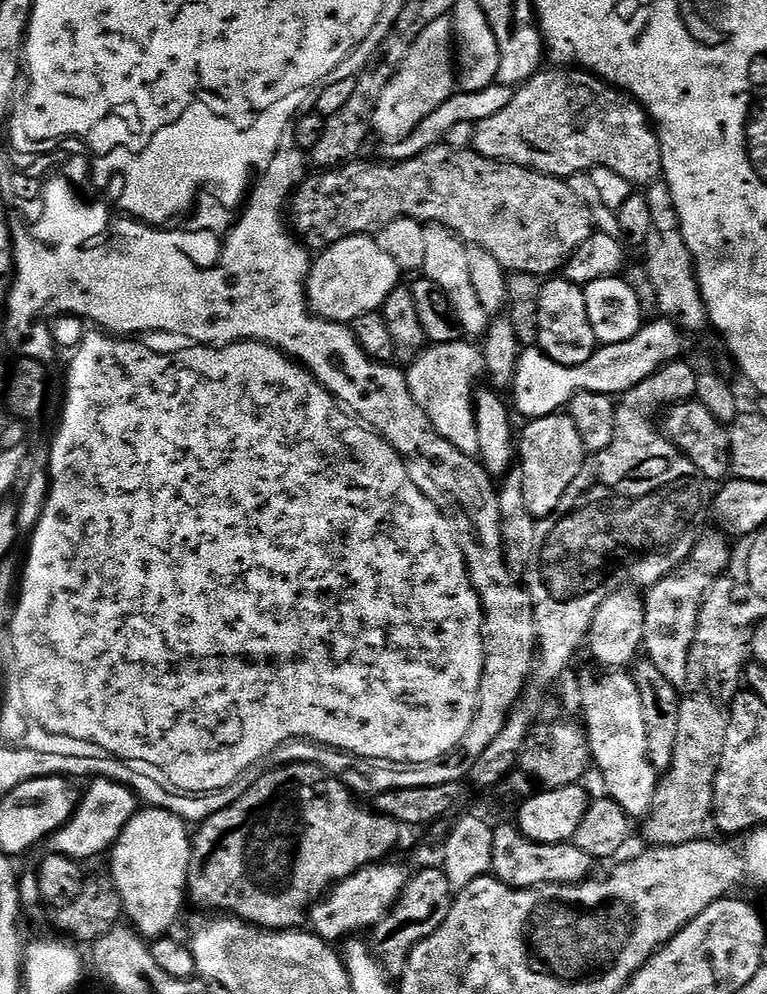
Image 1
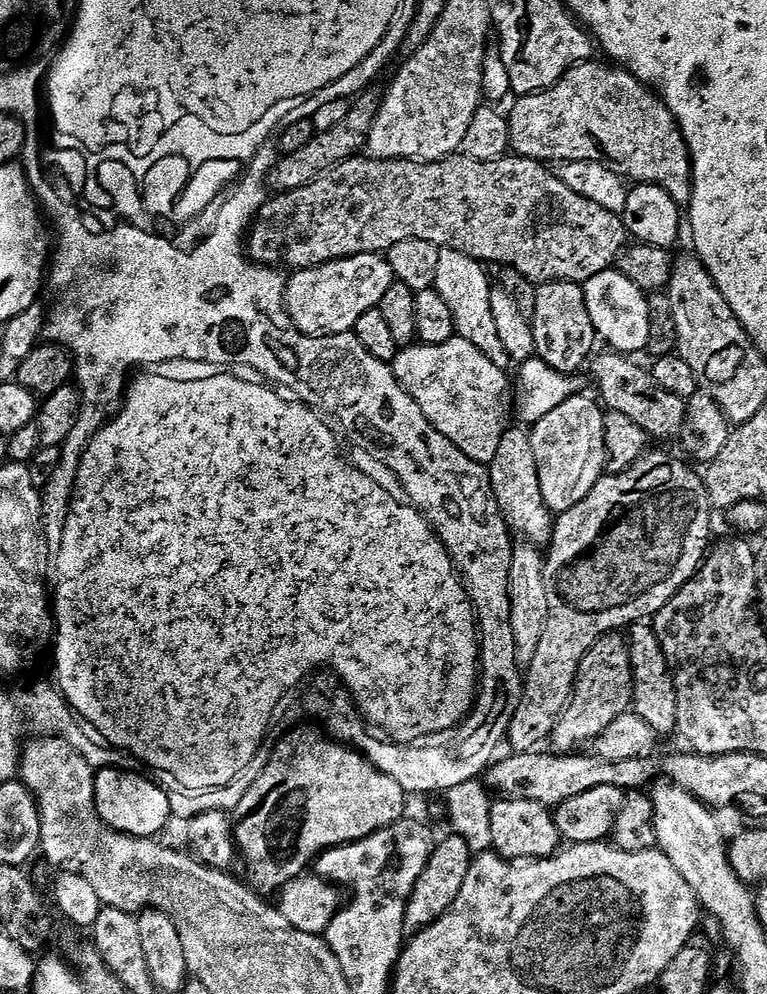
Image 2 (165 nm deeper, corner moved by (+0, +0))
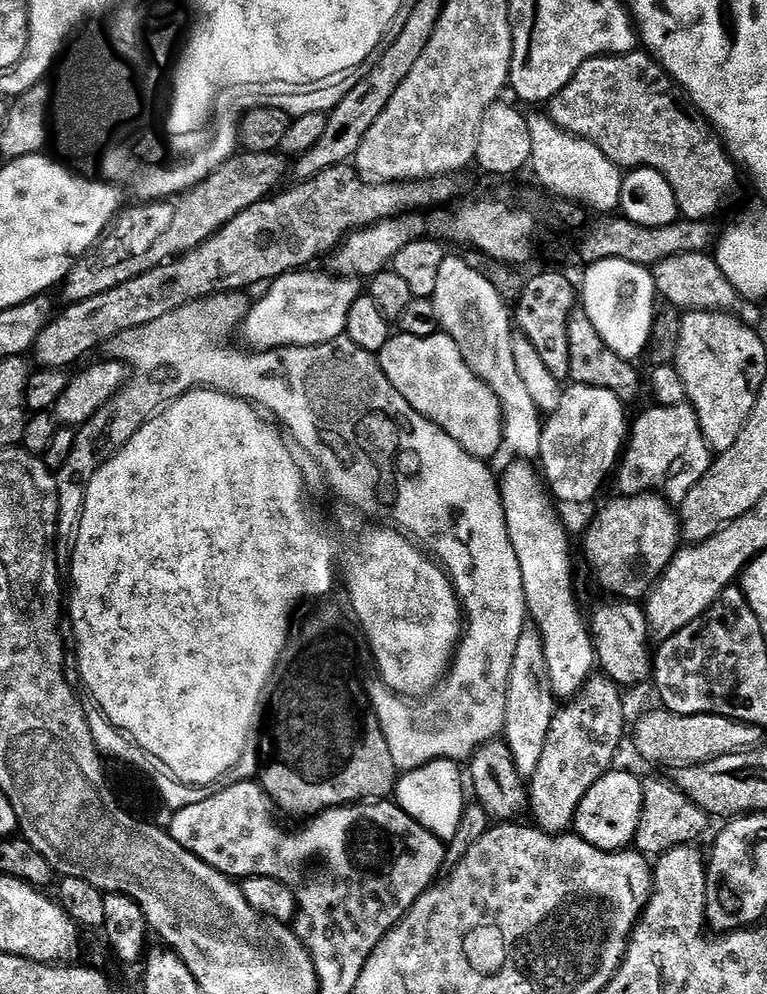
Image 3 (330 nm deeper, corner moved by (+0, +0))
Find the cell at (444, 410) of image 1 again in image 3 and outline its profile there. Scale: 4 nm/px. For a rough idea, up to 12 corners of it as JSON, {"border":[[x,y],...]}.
{"border":[[396,334],[378,359],[418,414],[485,462],[498,398],[449,336]]}

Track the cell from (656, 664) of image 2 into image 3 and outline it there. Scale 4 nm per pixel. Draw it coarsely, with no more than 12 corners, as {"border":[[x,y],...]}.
{"border":[[598,609],[590,631],[599,671],[627,690],[653,675],[647,611]]}

